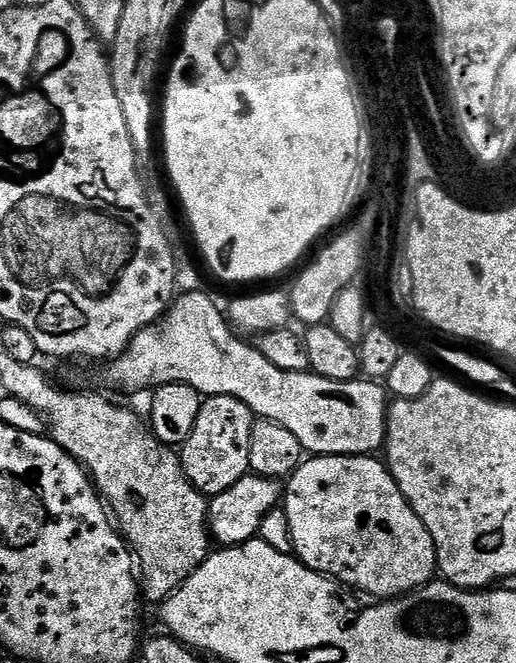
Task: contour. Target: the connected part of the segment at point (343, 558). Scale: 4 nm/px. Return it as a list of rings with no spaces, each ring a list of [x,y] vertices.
[[[372,454],[312,456],[305,459],[287,477],[282,509],[284,508],[284,516],[288,519],[292,544],[296,547],[295,555],[306,567],[340,581],[357,593],[365,592],[372,596],[368,598],[382,601],[399,598],[407,592],[424,587],[437,575],[438,569],[436,547],[430,538],[430,530],[426,530],[422,518],[414,514],[387,467],[376,459]]]

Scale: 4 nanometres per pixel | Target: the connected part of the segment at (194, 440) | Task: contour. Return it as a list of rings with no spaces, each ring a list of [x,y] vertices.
[[[210,396],[201,403],[198,422],[178,455],[186,478],[205,497],[211,498],[230,490],[234,482],[249,475],[250,430],[254,413],[238,398]]]

